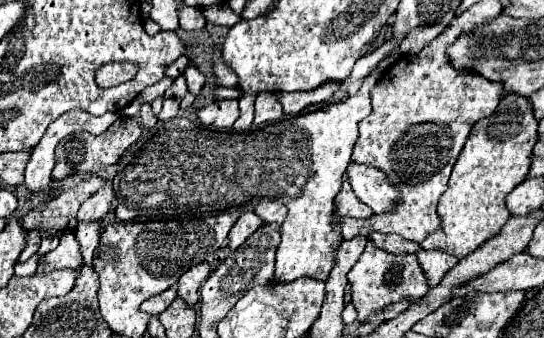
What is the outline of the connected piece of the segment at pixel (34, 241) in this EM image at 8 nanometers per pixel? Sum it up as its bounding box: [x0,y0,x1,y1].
[18,231,40,263]

